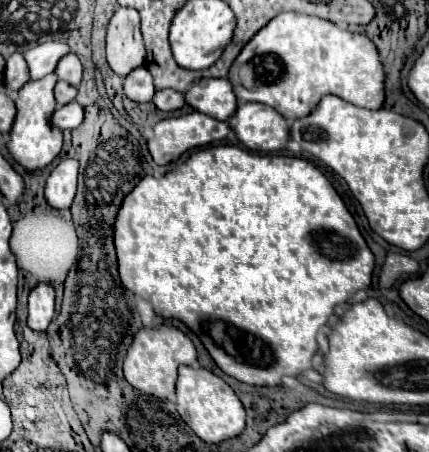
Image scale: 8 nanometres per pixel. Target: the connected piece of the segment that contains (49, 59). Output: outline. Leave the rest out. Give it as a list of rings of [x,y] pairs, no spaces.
[[[44,42],[44,44],[38,44],[36,48],[28,50],[24,56],[26,56],[28,68],[30,68],[30,78],[38,80],[38,78],[54,72],[60,58],[70,52],[72,52],[72,48],[66,42]]]

